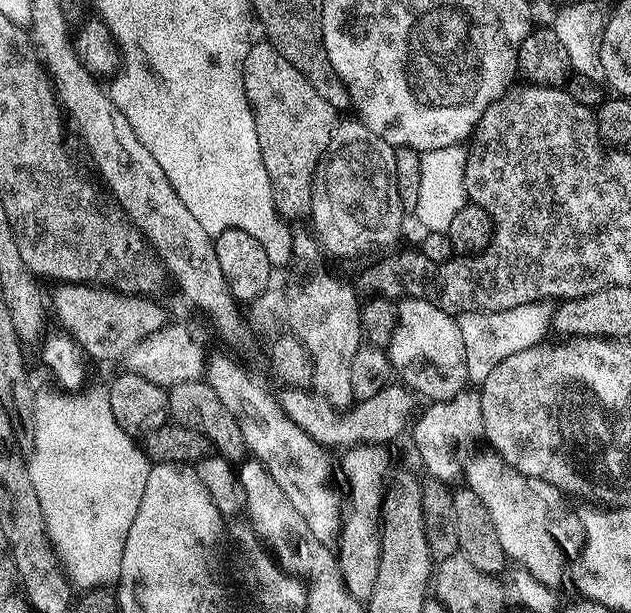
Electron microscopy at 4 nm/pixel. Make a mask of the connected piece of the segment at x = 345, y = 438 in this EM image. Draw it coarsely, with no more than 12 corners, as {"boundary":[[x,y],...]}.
{"boundary":[[399,382],[342,410],[306,388],[277,399],[328,450],[390,445],[417,412]]}

